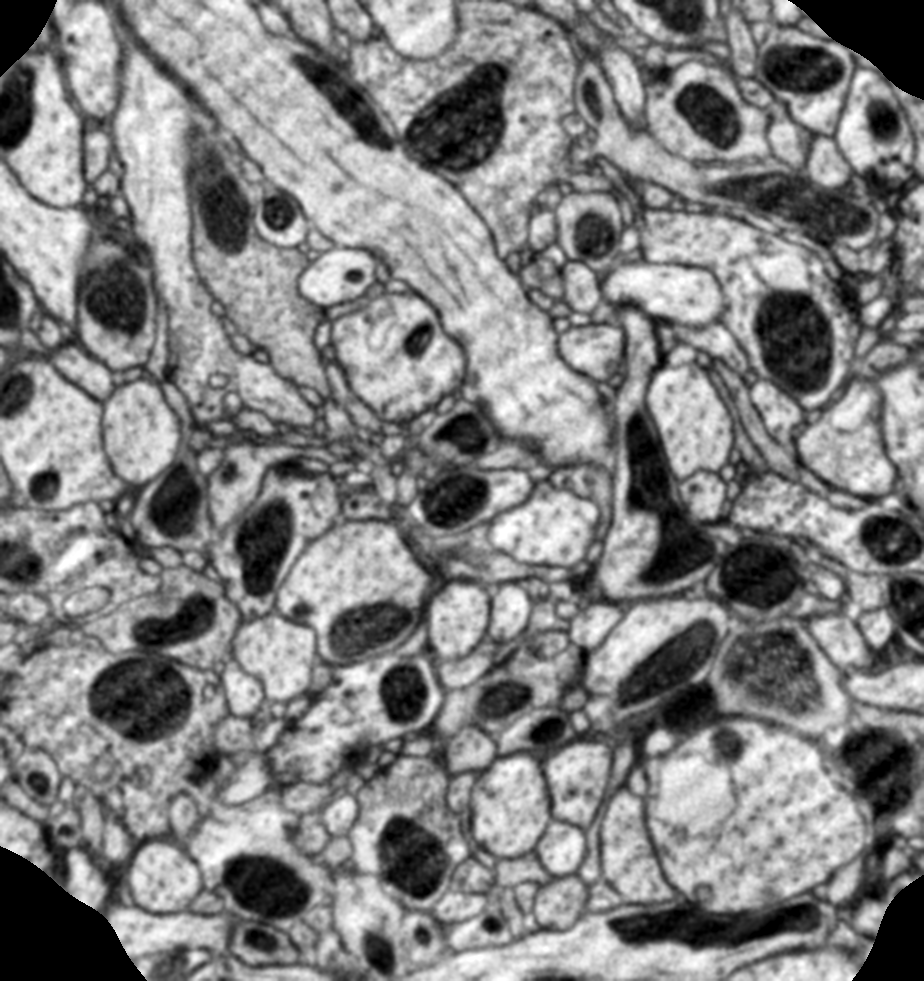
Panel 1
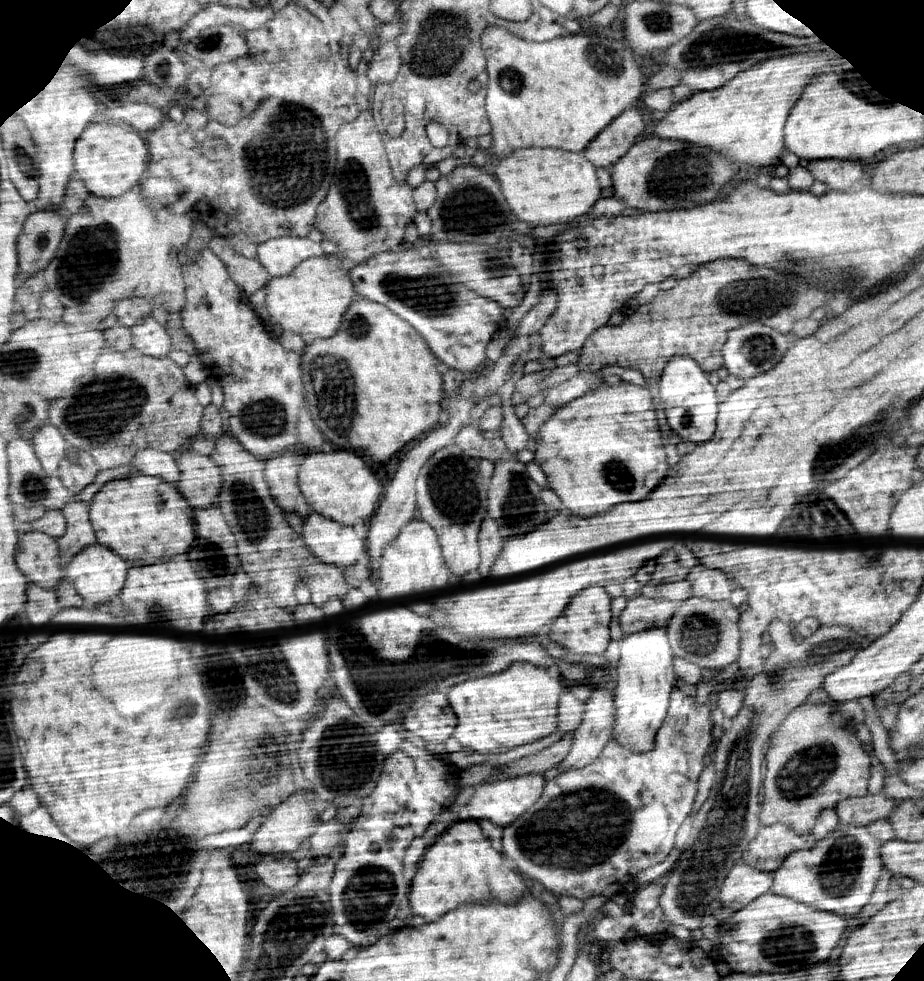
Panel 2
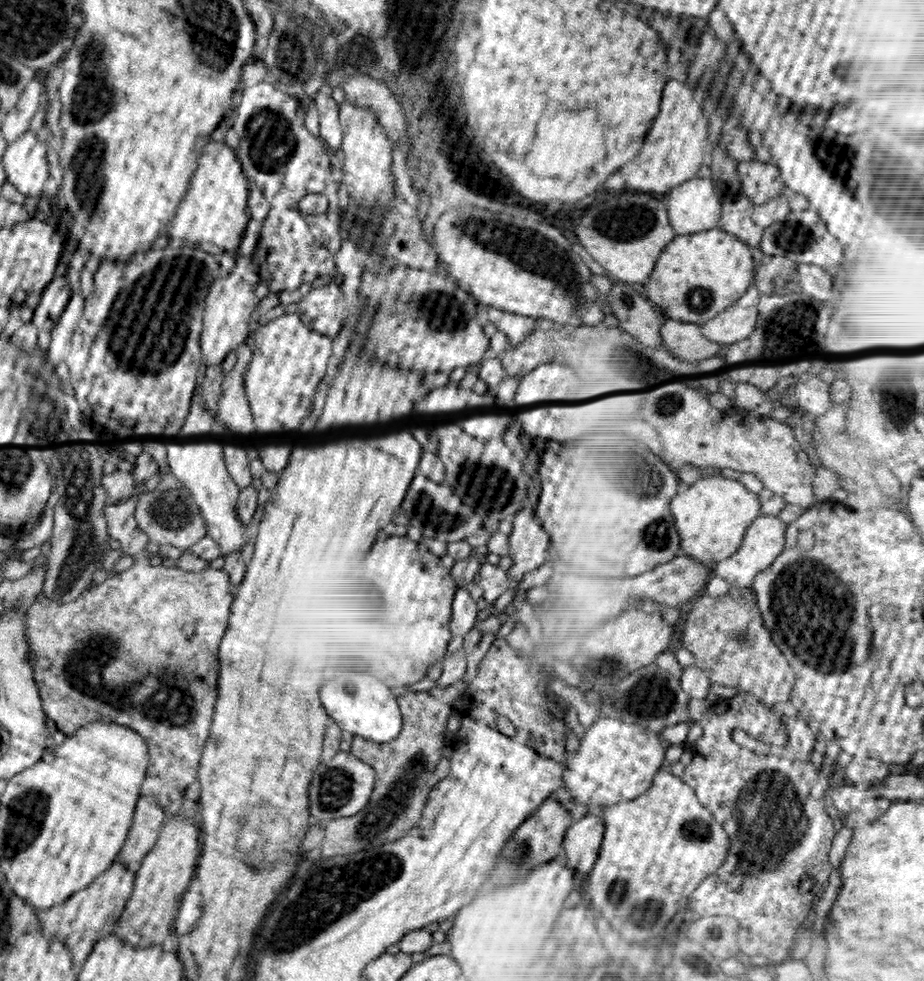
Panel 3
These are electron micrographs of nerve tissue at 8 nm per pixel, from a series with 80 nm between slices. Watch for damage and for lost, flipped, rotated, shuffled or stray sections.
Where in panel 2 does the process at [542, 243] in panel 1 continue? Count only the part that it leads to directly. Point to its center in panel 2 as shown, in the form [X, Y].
[707, 583]

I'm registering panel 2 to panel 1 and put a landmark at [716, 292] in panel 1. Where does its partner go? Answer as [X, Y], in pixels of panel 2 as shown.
[632, 756]

